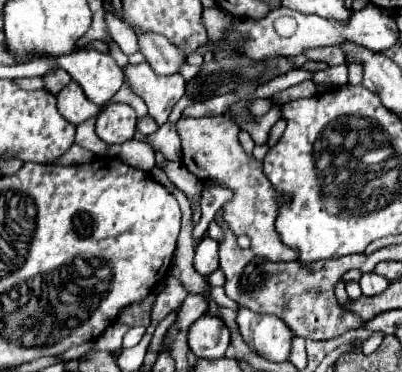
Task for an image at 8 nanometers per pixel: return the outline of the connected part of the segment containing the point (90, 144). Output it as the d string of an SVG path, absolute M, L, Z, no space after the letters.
M93 116L93 118L89 118L89 120L85 120L85 122L81 122L77 126L77 138L75 138L75 142L81 148L85 148L85 150L95 152L97 156L104 156L106 155L108 145L97 138L97 134L95 134L95 120L97 118Z

